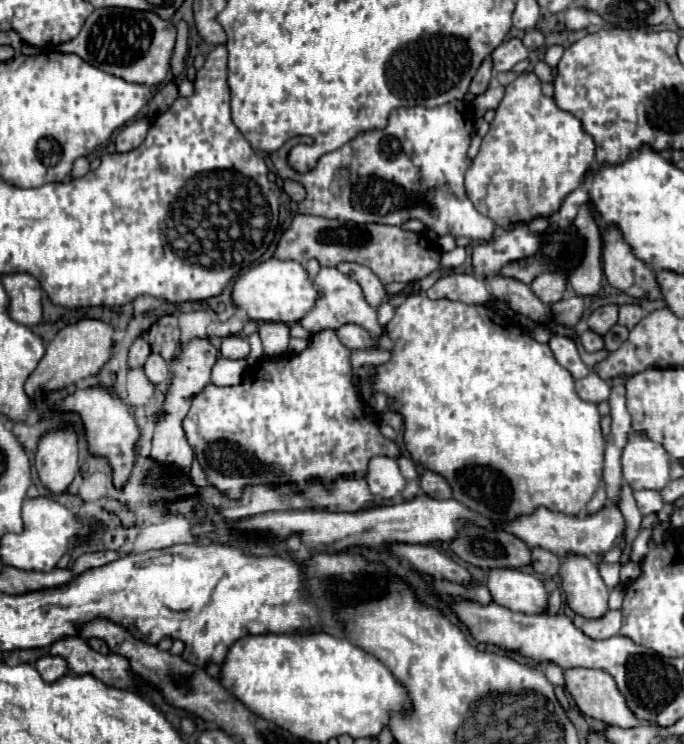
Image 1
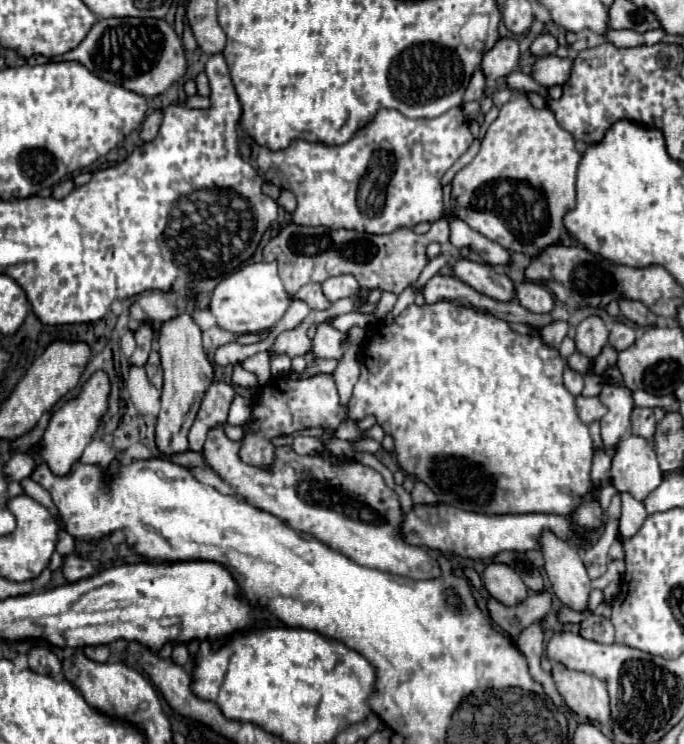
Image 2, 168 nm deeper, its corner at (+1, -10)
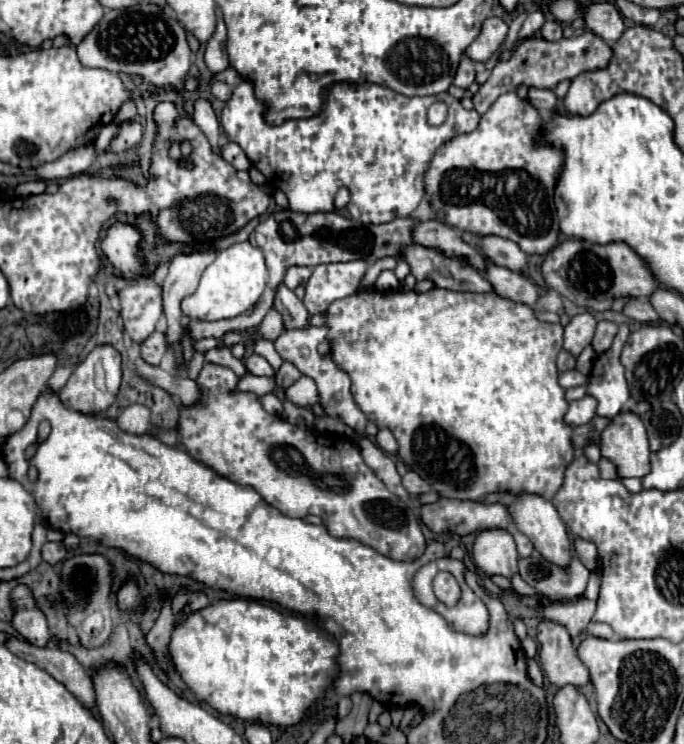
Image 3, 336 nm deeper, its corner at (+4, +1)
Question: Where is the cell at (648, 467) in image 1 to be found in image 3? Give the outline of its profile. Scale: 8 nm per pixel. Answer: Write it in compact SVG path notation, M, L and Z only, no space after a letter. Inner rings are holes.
M626 411L612 419L600 437L602 457L612 461L620 477L646 477L650 469L650 445L644 423Z

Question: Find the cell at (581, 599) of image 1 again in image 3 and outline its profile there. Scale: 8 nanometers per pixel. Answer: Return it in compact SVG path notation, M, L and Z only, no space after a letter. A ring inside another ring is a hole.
M520 495L520 497L516 497L516 501L508 509L510 509L510 515L512 515L516 529L522 531L532 541L532 545L540 551L540 555L546 561L552 561L554 565L568 569L568 565L572 561L572 545L574 543L568 535L566 525L562 523L558 511L554 509L554 505L540 495Z

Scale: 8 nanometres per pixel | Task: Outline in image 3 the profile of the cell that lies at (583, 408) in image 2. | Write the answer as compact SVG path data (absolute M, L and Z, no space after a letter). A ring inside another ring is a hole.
M584 395L582 399L570 403L570 409L564 415L564 421L572 427L578 427L578 425L588 423L594 415L596 415L596 399L590 395Z

